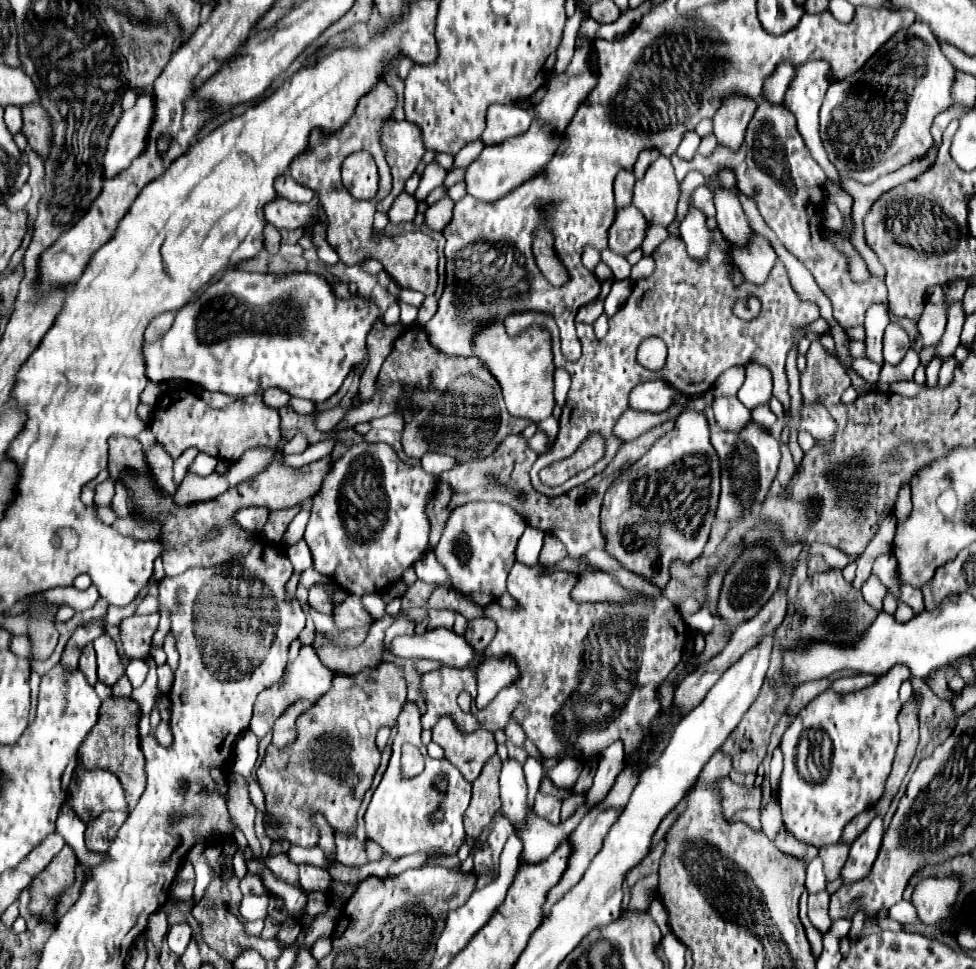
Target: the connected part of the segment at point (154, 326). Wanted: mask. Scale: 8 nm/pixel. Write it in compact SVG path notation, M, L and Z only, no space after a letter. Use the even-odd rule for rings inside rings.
M174 313L158 315L158 317L148 325L148 329L146 329L146 333L144 333L144 339L146 339L148 343L154 343L154 341L162 339L162 337L166 335L166 331L172 327L172 323L174 323Z

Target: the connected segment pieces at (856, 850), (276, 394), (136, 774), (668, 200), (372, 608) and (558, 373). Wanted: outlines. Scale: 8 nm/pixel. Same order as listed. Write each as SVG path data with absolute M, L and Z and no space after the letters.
M876 817L868 829L864 833L858 835L858 839L850 845L850 857L842 869L842 877L844 883L854 883L860 881L864 875L868 875L868 871L872 869L872 863L878 855L880 843L882 843L882 819Z
M278 387L266 389L266 391L262 393L262 397L264 397L264 401L266 401L270 407L284 407L284 405L292 399L292 395L290 395L288 391L278 389Z
M110 697L102 703L100 715L92 731L80 745L80 763L86 769L106 769L114 773L126 793L128 813L136 807L142 791L144 791L144 755L140 751L140 737L138 737L138 721L140 721L140 707L130 697Z
M658 157L646 175L634 185L632 205L646 217L650 225L670 225L676 217L678 181L668 157Z
M382 593L364 595L364 597L362 597L362 603L364 603L364 607L368 609L368 613L370 613L374 619L382 619L382 617L386 615L386 601L384 601L384 595L382 595Z
M556 369L554 371L554 395L556 395L556 403L562 407L566 393L570 389L570 375L564 369Z

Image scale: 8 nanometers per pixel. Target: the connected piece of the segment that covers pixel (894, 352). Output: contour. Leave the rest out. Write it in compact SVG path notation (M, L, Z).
M890 323L884 333L884 359L886 359L886 363L892 363L892 365L900 363L908 351L908 345L910 345L908 333L902 327L896 327Z

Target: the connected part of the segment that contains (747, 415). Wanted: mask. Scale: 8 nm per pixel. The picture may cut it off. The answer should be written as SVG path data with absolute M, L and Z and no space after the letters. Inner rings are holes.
M716 397L714 399L714 417L720 429L724 431L742 431L752 419L752 413L736 397Z

